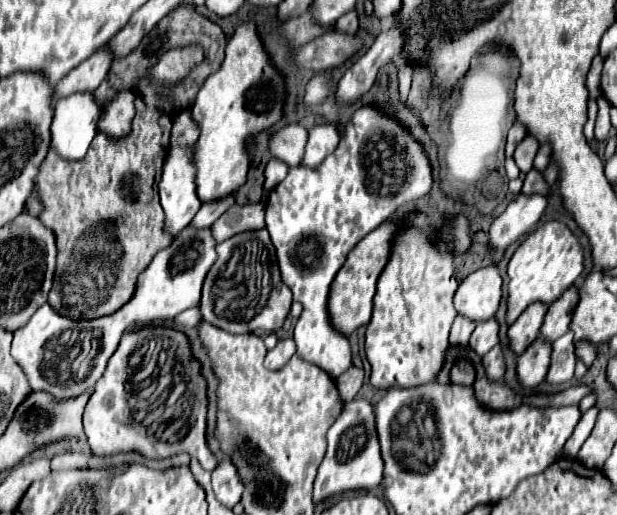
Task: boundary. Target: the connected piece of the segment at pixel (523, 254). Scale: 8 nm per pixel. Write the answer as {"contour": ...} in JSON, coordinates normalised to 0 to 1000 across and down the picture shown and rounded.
{"contour":[[[903,429],[883,433],[874,441],[867,452],[861,452],[841,483],[831,491],[825,515],[822,515],[822,534],[825,534],[825,553],[822,553],[822,604],[818,604],[818,623],[822,631],[831,631],[835,619],[861,592],[861,588],[893,588],[900,584],[922,553],[929,553],[945,526],[945,487],[938,480],[935,460]]]}

